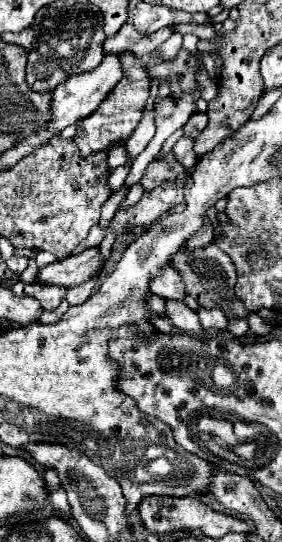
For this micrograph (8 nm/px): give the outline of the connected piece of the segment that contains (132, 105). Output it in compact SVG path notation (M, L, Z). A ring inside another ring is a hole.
M123 52L123 54L119 54L119 58L123 60L121 62L123 78L107 94L107 98L101 102L99 108L91 116L87 116L87 120L81 120L77 124L77 134L73 136L73 142L77 142L83 158L87 158L89 152L107 150L115 142L125 142L131 136L131 132L135 130L135 126L139 124L139 120L143 118L143 108L149 98L149 74L147 74L145 66L131 52Z

